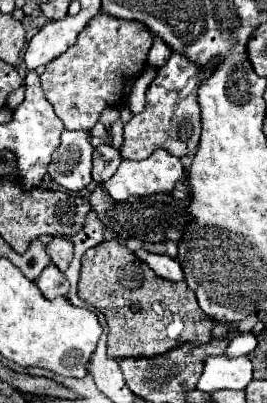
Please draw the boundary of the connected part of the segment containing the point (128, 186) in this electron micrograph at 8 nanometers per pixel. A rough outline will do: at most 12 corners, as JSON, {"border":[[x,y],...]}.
{"border":[[165,149],[123,159],[103,183],[115,199],[173,191],[183,163]]}

